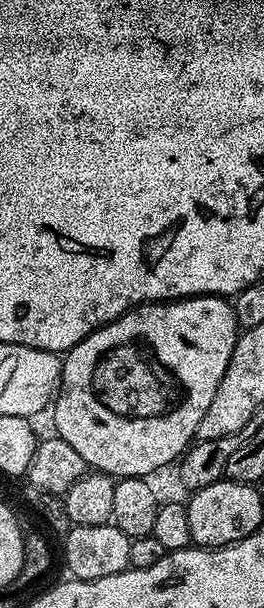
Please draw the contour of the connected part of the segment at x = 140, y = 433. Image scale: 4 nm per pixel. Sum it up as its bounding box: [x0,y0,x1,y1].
[53,295,240,479]

